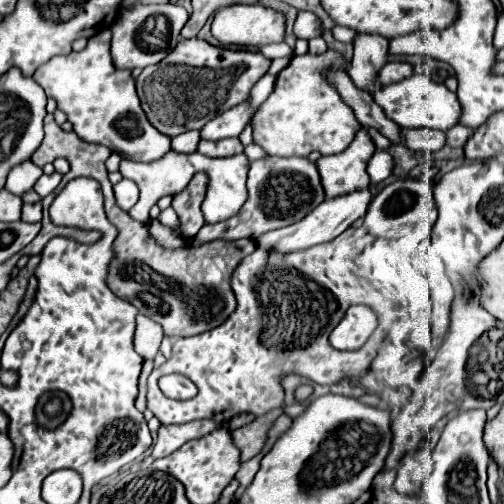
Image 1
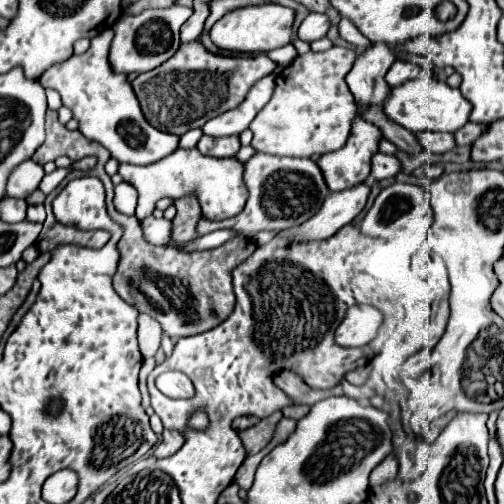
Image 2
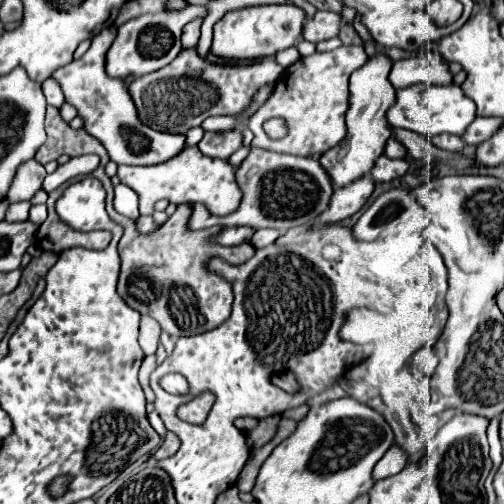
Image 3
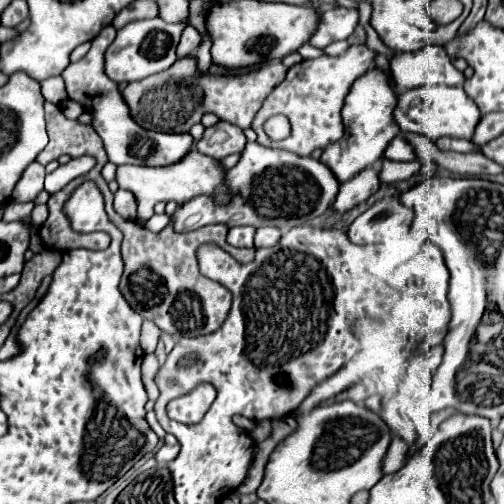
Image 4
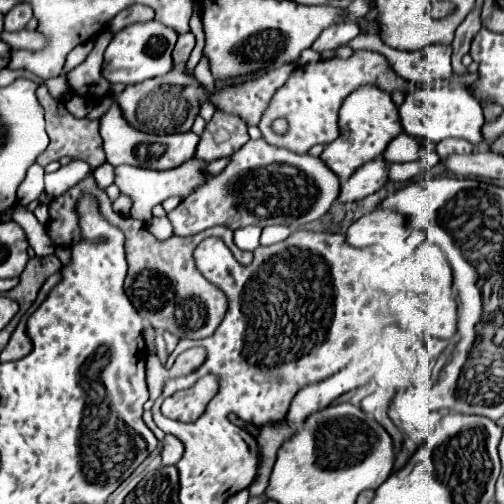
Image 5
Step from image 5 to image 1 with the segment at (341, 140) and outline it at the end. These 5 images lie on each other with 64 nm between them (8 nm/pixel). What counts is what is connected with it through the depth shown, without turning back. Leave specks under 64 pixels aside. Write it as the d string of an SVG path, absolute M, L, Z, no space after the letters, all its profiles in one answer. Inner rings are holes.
M358 32L354 38L354 58L348 74L352 76L358 88L368 92L376 92L378 86L374 84L376 72L386 64L388 56L388 38L380 34L364 34ZM362 128L344 152L334 156L322 156L316 166L322 176L326 198L336 198L368 188L370 176L366 172L366 164L374 152L376 146Z

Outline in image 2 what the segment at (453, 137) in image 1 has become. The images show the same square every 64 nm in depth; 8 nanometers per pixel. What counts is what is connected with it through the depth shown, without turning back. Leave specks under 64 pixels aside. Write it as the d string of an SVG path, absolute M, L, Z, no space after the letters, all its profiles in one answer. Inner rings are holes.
M464 124L460 130L456 130L454 134L454 140L456 140L456 146L470 146L472 140L476 140L476 136L480 136L480 132L484 132L484 124Z

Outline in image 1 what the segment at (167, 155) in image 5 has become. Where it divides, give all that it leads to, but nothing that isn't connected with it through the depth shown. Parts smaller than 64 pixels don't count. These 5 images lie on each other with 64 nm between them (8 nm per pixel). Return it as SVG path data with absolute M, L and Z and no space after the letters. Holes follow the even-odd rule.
M100 30L88 40L82 52L70 52L66 56L54 56L48 64L42 64L32 76L46 92L56 100L72 124L74 132L90 144L108 146L122 158L136 162L152 162L162 158L170 150L170 138L152 128L136 94L136 82L130 70L116 70L110 58L110 30Z

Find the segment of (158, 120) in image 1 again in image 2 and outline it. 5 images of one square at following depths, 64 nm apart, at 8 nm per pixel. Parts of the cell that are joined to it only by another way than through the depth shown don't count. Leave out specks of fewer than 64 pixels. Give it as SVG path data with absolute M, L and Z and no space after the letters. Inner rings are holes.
M194 40L180 44L176 56L140 74L132 86L146 120L162 132L182 136L192 128L202 128L210 118L236 108L248 90L260 78L272 74L274 68L276 64L264 52L256 56L222 56L208 52L200 40Z

